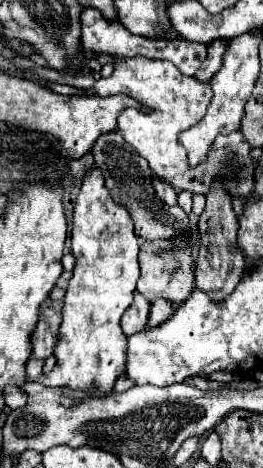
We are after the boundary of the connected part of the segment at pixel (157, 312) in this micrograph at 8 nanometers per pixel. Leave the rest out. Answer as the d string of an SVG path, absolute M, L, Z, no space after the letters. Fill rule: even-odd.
M156 299L156 301L152 303L152 309L150 309L150 321L148 321L146 329L152 327L152 325L160 325L160 323L166 321L172 313L174 313L174 307L172 307L170 301L166 301L166 299Z

